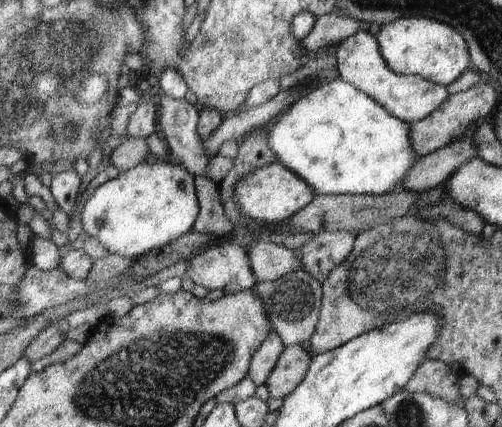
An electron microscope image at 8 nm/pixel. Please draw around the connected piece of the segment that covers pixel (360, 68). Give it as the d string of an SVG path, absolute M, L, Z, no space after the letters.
M363 27L335 46L335 58L337 63L334 68L338 71L340 80L367 94L379 102L395 119L409 126L438 110L439 106L451 95L445 86L435 85L421 76L399 75L391 71L379 55L374 37Z

